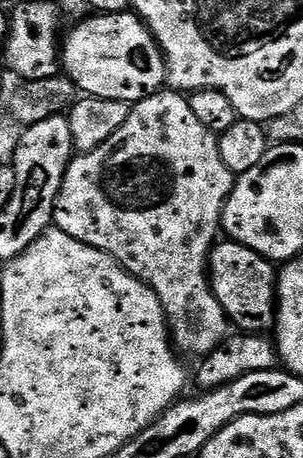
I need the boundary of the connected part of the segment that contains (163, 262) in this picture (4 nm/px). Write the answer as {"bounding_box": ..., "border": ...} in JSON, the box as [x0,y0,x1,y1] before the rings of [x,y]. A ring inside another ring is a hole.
{"bounding_box":[53,89,236,357],"border":[[[163,89],[133,104],[128,121],[104,145],[75,154],[70,160],[54,206],[53,226],[111,255],[128,274],[148,284],[166,311],[177,350],[183,356],[205,357],[222,346],[232,331],[226,310],[214,292],[210,253],[219,242],[224,205],[235,182],[236,177],[220,157],[218,135],[200,123],[185,94]]]}

